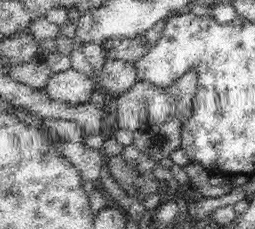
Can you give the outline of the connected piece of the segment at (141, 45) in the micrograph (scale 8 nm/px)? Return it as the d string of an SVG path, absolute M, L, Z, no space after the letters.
M166 19L158 21L154 27L134 37L134 39L109 39L103 43L105 57L110 60L121 60L134 64L158 43L163 32Z

